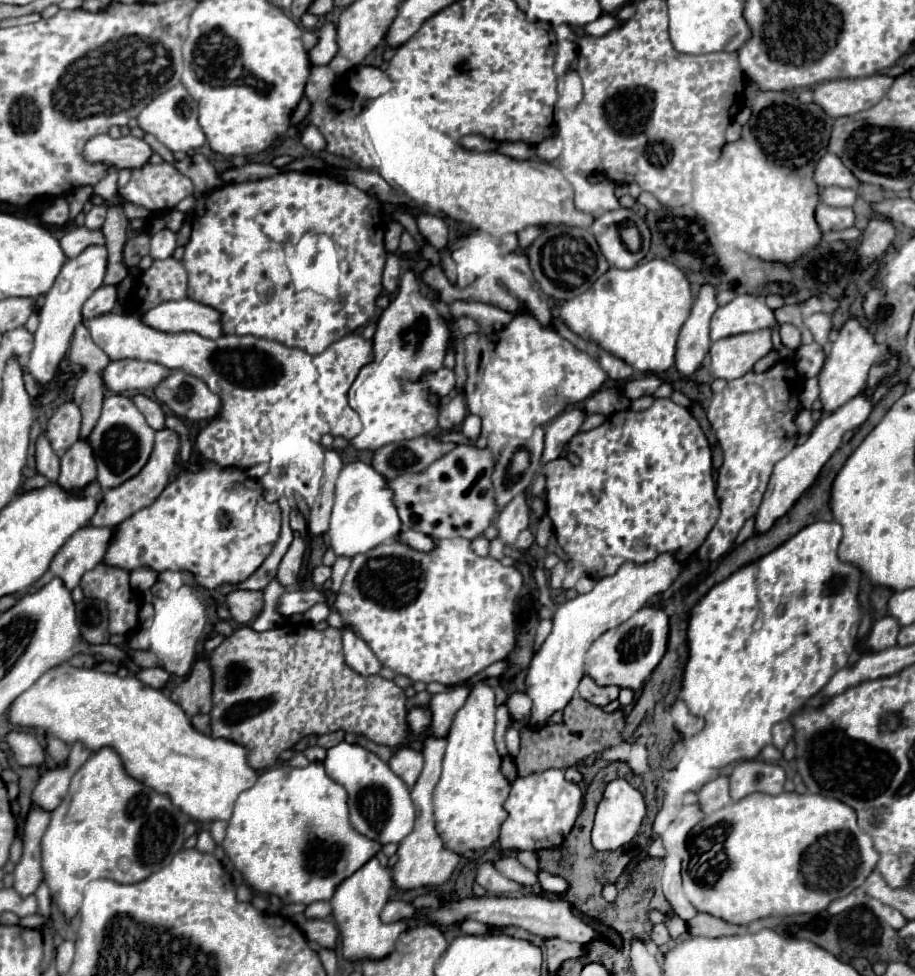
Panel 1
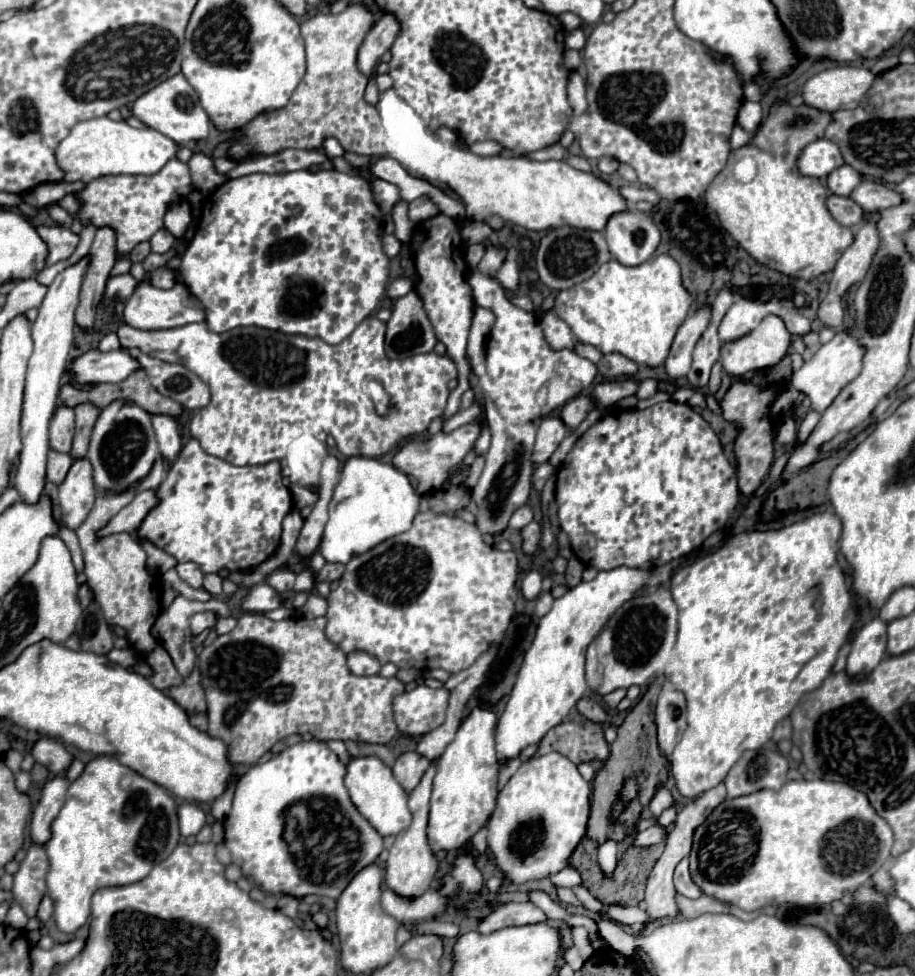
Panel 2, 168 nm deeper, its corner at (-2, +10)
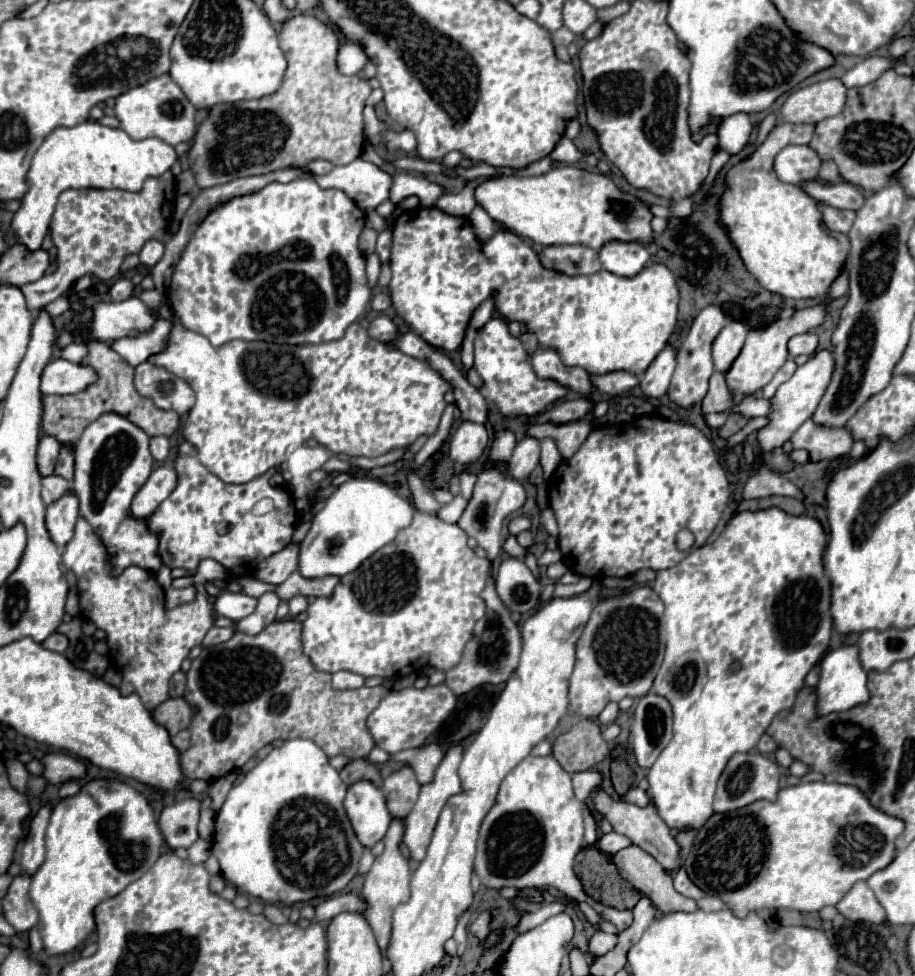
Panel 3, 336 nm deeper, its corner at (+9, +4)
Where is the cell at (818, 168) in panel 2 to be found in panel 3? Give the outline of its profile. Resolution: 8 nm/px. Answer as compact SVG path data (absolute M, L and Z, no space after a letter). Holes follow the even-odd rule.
M787 146L775 158L775 174L783 182L799 184L801 180L817 180L823 160L809 146Z

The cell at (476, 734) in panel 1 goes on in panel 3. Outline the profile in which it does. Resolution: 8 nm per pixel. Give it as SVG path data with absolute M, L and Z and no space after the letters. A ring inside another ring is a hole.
M453 744L445 752L445 756L443 756L443 760L441 760L441 764L439 764L433 780L429 784L423 784L421 786L419 800L413 806L413 812L409 812L409 816L405 816L405 836L403 836L403 844L409 848L411 858L415 862L421 862L425 858L429 840L433 836L433 828L437 826L441 808L445 806L445 800L449 800L449 796L455 796L457 792L461 792L461 780L457 776L457 768L459 768L459 762L461 762L461 752L465 752L465 748L461 744Z

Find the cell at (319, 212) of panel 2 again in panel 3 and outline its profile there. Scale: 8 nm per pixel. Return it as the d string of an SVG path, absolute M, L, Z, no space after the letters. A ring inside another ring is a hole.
M297 178L289 184L273 182L267 184L265 188L245 194L245 196L235 196L233 200L227 200L225 204L219 204L209 216L197 226L195 234L191 236L179 264L175 266L173 278L171 278L171 290L169 290L169 304L179 320L187 330L203 334L213 346L221 346L229 340L265 340L265 342L277 342L277 344L321 344L321 342L331 342L339 340L347 326L357 322L357 318L365 312L367 304L371 302L371 290L367 284L365 276L365 256L359 250L359 236L365 228L365 214L345 196L341 190L325 190L321 188L313 178Z

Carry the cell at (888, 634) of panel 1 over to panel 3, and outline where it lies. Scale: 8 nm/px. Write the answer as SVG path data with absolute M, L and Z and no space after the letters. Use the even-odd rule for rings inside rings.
M845 644L841 648L829 652L821 660L821 674L819 674L819 684L817 684L815 690L817 690L817 712L819 714L849 710L855 704L861 704L861 702L869 700L867 672L861 668L857 644Z

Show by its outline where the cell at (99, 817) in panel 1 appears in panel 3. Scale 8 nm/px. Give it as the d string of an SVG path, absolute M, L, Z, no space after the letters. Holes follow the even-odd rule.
M97 778L83 784L79 794L63 798L51 814L45 848L47 858L37 868L31 878L29 896L39 912L39 934L43 938L43 948L47 954L63 954L77 948L95 928L93 908L125 890L133 880L141 878L161 856L165 840L155 820L155 812L149 806L147 798L137 792L133 786L121 780Z

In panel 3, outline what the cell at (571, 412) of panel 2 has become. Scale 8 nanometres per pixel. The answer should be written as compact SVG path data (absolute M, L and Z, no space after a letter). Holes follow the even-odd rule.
M577 420L577 422L569 422L569 424L543 422L543 424L533 424L527 430L527 434L537 438L537 440L553 438L557 442L557 448L559 448L561 456L567 460L585 442L585 438L589 436L591 428L593 428L593 424L589 420Z

